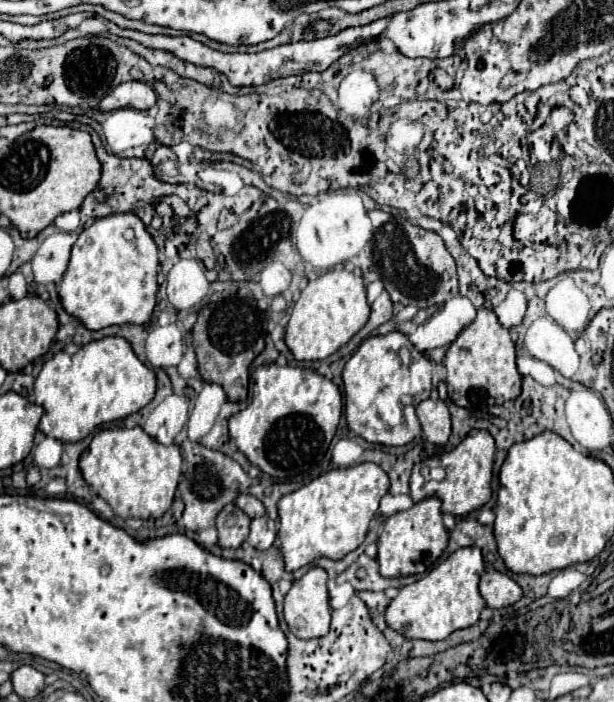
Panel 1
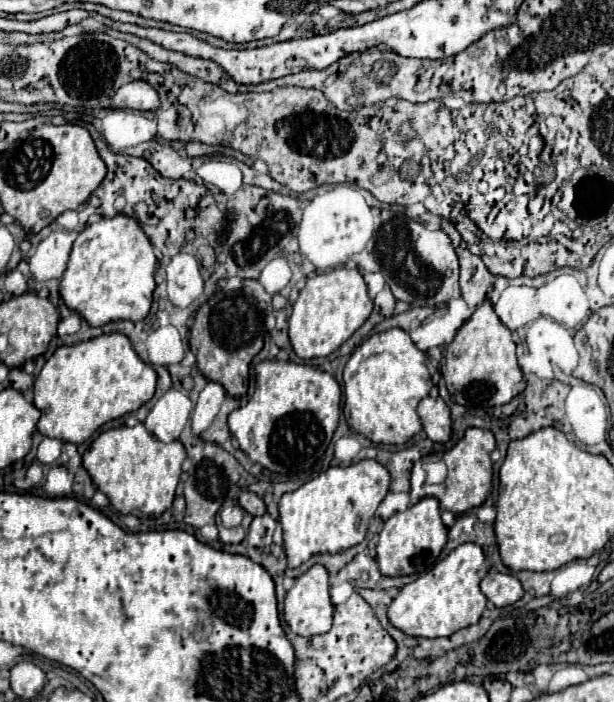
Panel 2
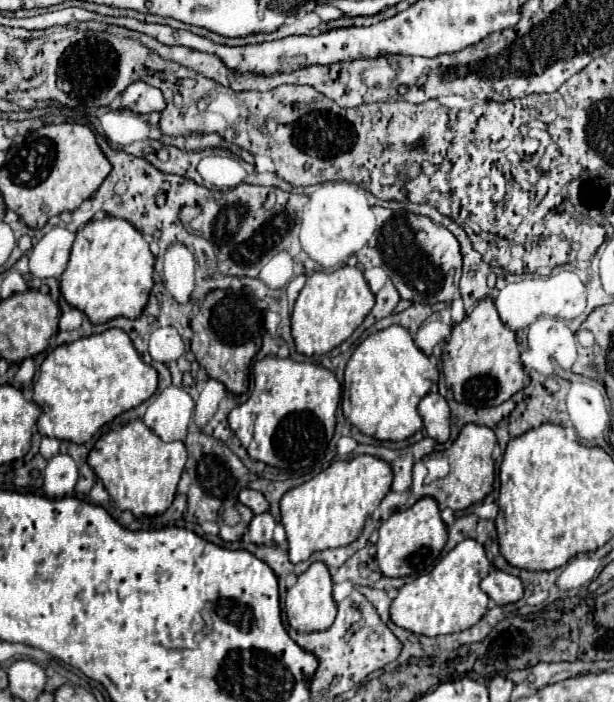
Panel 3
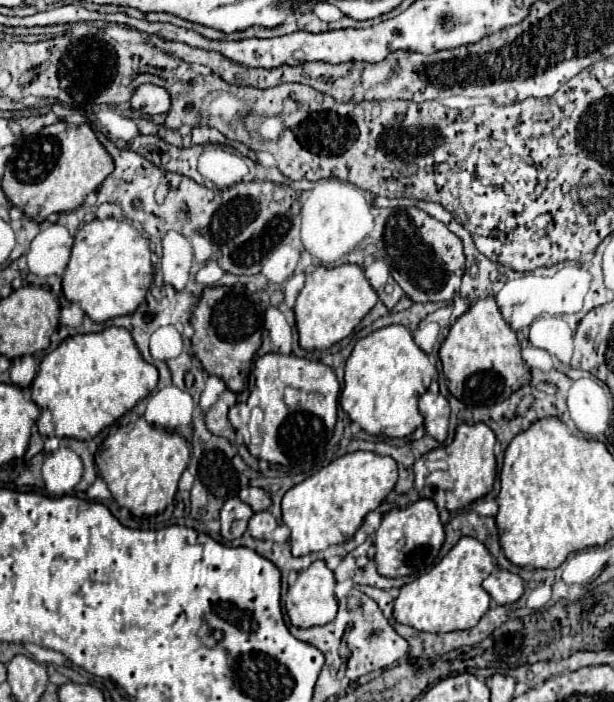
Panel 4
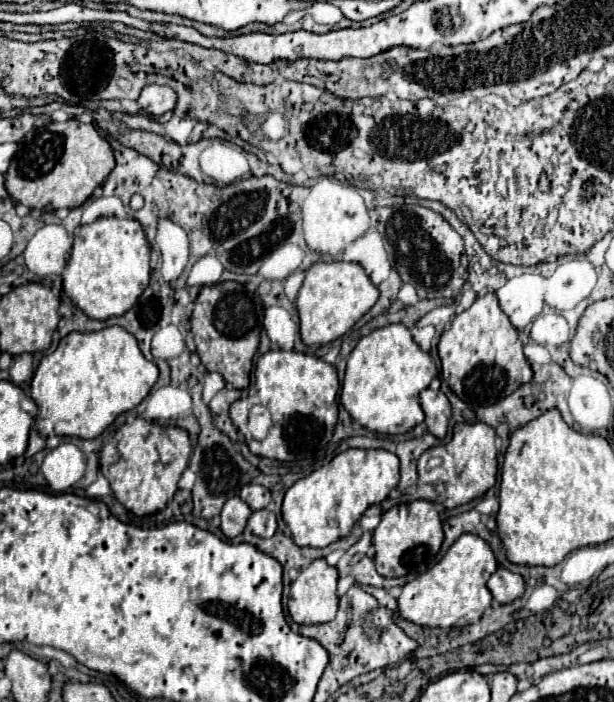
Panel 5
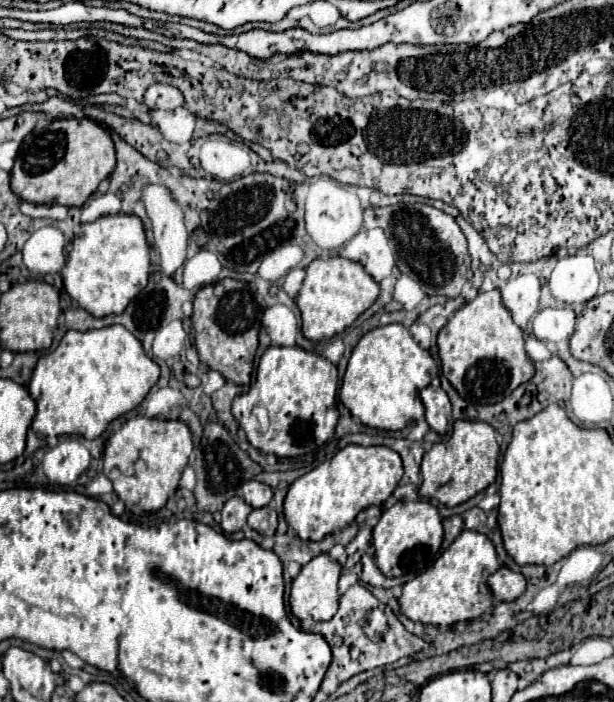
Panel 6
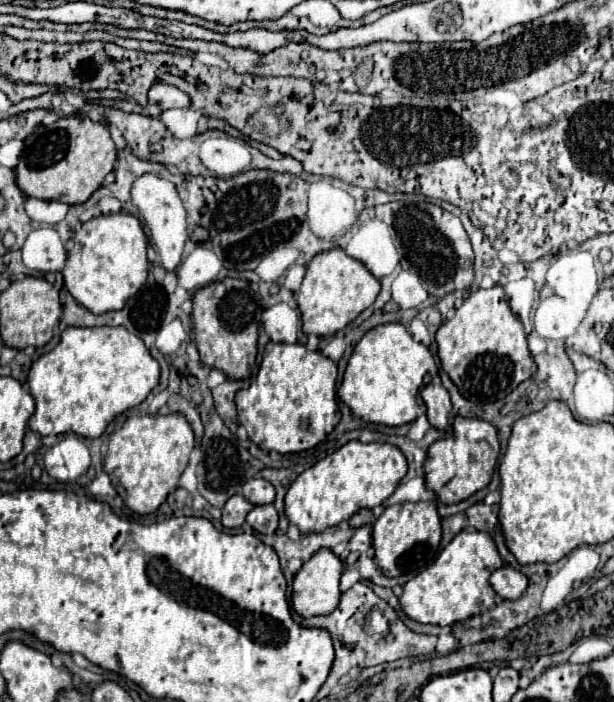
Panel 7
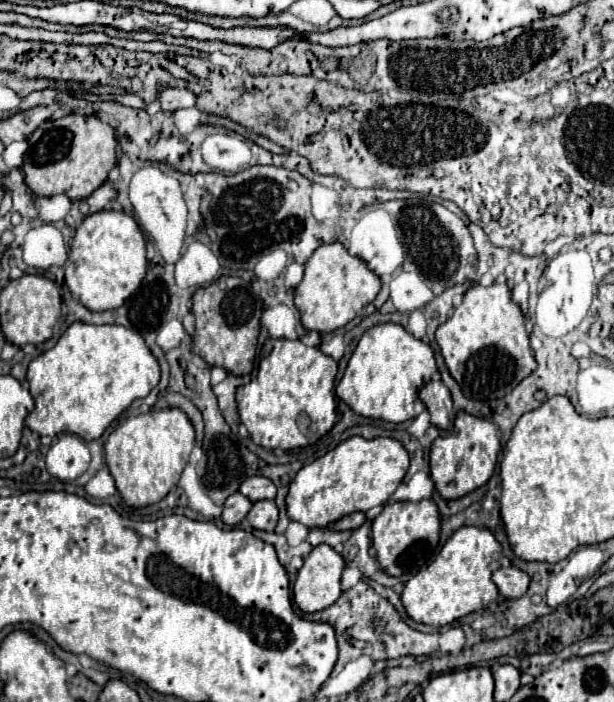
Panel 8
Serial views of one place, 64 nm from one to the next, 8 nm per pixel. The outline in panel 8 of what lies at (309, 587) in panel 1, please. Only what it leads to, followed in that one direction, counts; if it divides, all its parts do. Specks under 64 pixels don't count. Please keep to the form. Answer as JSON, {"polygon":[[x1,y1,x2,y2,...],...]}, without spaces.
{"polygon":[[326,544,316,546,298,570,298,578,294,582,296,606,306,614,332,606,342,594,340,576,344,566,344,558,334,552,334,548]]}

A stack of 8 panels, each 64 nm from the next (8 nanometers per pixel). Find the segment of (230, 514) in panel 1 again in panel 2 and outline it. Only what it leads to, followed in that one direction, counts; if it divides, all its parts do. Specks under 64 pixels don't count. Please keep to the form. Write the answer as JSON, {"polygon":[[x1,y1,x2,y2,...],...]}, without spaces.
{"polygon":[[244,512,242,522,234,528,226,528,224,524,220,524,220,520,216,520,216,526,218,526,218,532,220,532,220,542,222,544,240,544,244,540,244,536,248,534,250,522,252,522,252,516,248,512]]}

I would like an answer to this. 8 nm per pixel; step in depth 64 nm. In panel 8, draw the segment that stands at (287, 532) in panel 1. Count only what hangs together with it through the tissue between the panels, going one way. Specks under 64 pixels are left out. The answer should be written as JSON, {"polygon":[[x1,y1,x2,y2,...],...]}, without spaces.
{"polygon":[[352,436,338,444,334,450,324,454,322,458,314,460,312,464,304,466,296,478,290,484,288,496,286,496,286,506,288,506,288,516,294,522,304,524,306,528,326,528,332,522,340,520,342,516,348,516,352,512,368,512,374,506,382,506,390,500,398,484,402,482,406,470,408,470,408,452,404,446,394,440,394,438,374,438,374,440,364,440,360,436]]}

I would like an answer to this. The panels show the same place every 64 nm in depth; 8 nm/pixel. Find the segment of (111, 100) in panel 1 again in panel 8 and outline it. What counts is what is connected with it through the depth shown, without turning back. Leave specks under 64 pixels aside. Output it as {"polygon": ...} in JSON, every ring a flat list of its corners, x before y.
{"polygon":[[160,88,158,100,164,112,174,112,178,108,192,108,196,104,196,96,190,90,180,88]]}

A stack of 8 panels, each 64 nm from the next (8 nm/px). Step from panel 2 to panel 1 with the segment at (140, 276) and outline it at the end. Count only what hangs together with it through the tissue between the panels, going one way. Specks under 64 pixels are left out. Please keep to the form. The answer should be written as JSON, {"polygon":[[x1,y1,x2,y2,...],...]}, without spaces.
{"polygon":[[112,214,84,228,72,246,70,264,58,286,64,310,88,330,112,324,146,324,156,306,158,246,134,214]]}

